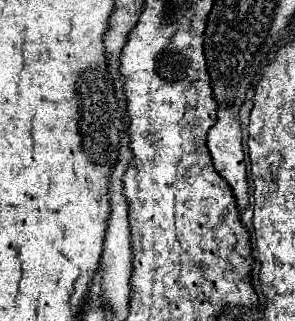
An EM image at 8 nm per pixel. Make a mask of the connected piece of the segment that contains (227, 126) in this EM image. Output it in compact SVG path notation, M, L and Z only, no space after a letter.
M221 108L217 114L215 126L209 130L207 148L213 158L215 170L225 178L231 186L239 212L243 212L249 204L249 184L245 174L245 156L241 148L241 128L239 118L231 108Z

